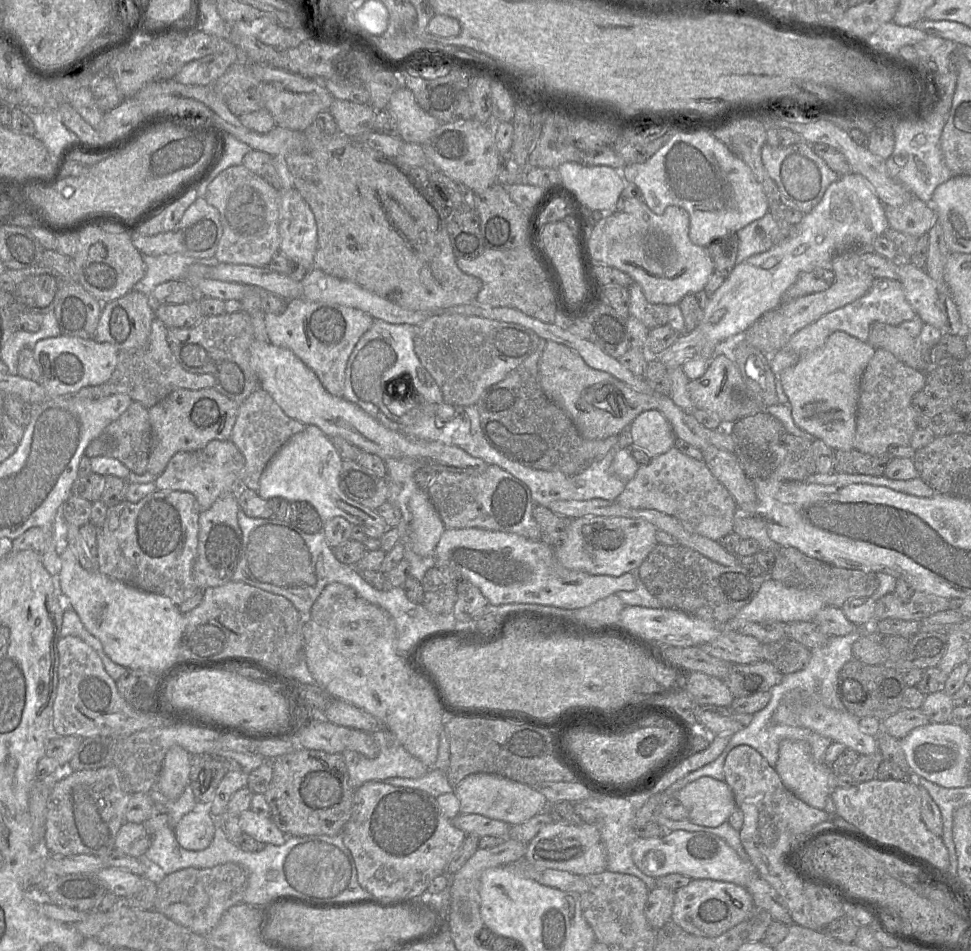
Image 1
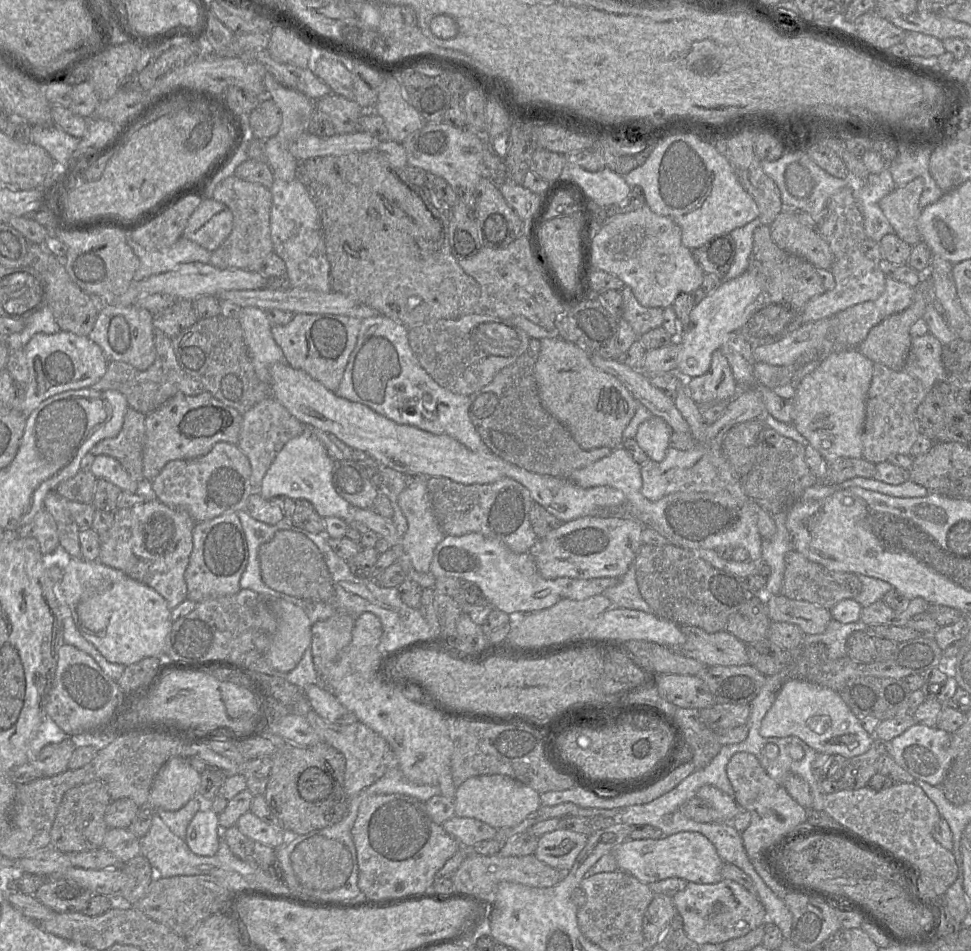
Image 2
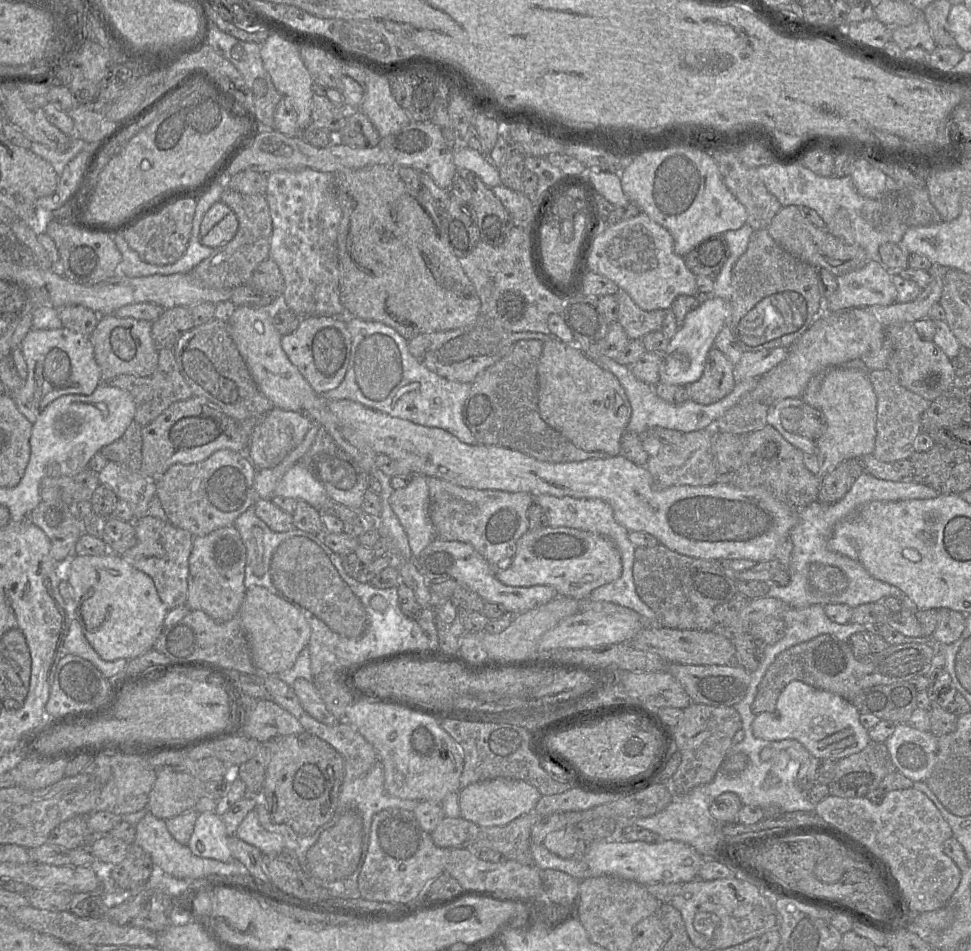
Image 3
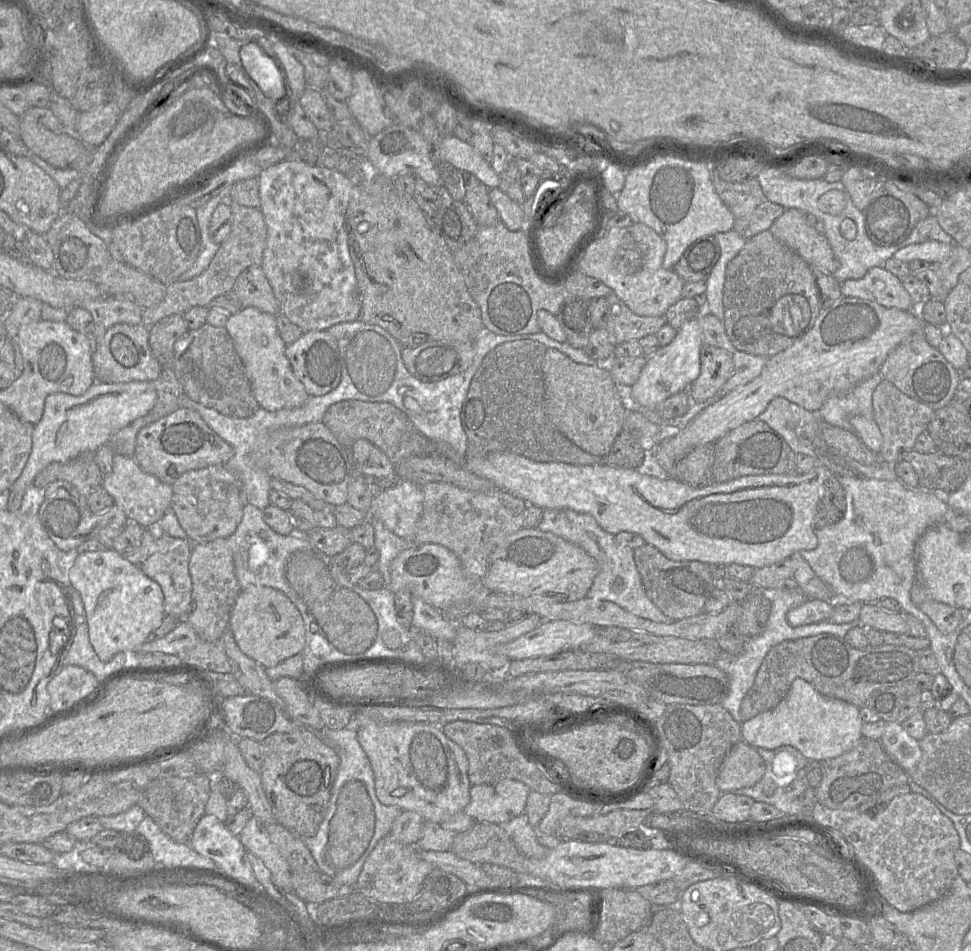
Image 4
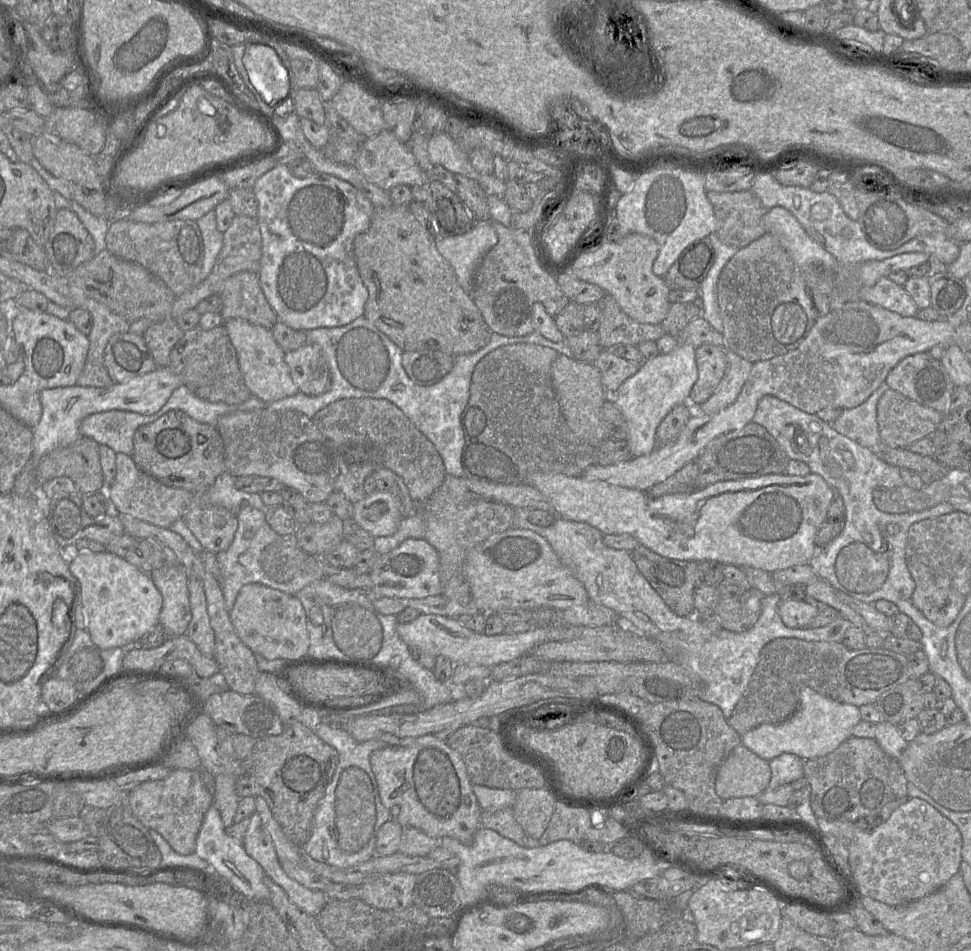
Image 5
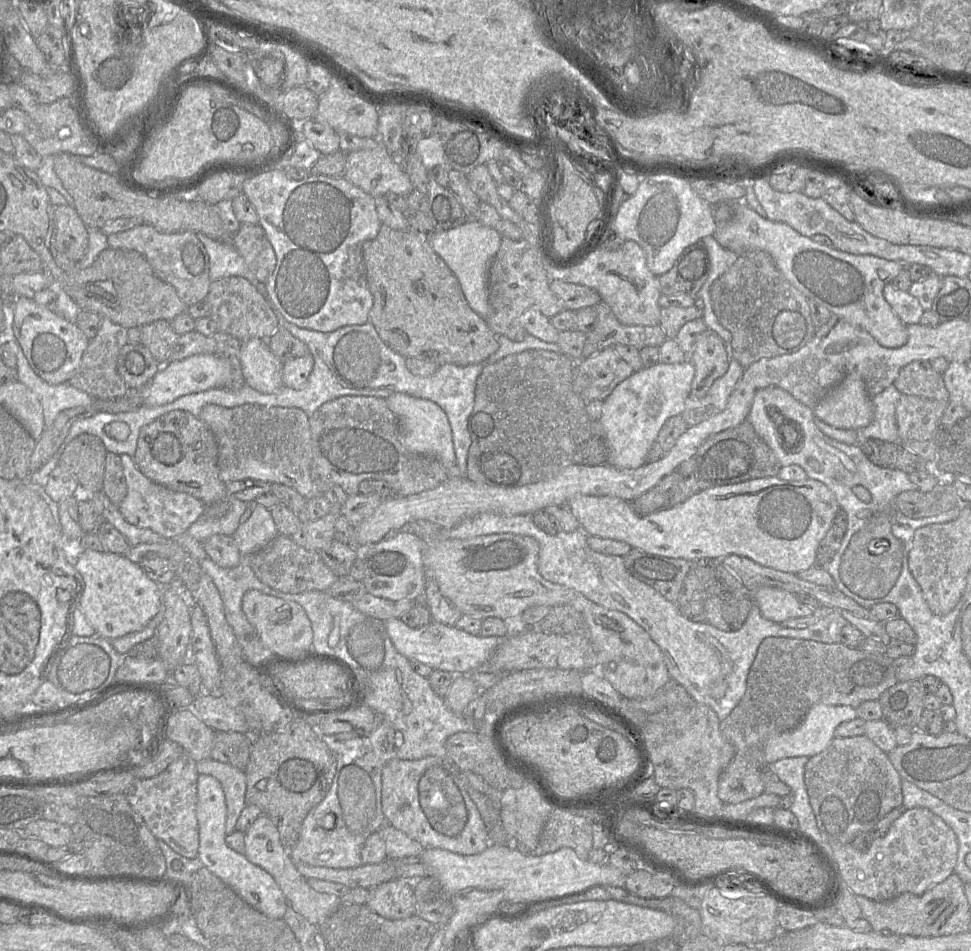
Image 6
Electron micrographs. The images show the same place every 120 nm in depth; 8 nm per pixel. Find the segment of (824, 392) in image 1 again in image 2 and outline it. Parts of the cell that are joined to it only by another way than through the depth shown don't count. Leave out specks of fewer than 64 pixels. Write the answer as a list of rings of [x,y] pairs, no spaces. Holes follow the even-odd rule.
[[[857,348],[835,351],[794,389],[793,425],[827,461],[863,456],[862,435],[873,365]]]

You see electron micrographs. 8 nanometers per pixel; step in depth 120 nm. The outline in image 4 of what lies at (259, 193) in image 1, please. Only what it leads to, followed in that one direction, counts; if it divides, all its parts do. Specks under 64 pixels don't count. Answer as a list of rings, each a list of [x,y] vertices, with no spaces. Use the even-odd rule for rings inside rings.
[[[230,202],[230,205],[231,231],[220,244],[207,269],[191,279],[166,284],[165,298],[159,304],[143,310],[141,324],[149,328],[166,316],[183,314],[195,306],[208,307],[214,298],[232,290],[242,271],[250,266],[261,266],[266,246],[267,226],[260,208],[247,207],[235,202]]]

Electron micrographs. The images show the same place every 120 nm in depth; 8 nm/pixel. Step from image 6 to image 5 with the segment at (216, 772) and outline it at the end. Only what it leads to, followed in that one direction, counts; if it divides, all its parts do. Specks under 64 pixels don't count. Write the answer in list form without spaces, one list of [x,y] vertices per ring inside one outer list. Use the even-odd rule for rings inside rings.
[[[217,775],[214,777],[213,805],[220,813],[225,828],[234,823],[239,797],[235,786],[238,777]]]

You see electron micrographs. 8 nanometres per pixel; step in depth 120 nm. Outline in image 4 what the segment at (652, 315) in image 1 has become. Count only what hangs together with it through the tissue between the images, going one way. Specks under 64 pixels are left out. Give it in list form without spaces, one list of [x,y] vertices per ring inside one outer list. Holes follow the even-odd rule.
[[[614,292],[605,298],[610,307],[605,329],[616,345],[655,335],[666,324],[664,316],[639,316],[633,313]]]

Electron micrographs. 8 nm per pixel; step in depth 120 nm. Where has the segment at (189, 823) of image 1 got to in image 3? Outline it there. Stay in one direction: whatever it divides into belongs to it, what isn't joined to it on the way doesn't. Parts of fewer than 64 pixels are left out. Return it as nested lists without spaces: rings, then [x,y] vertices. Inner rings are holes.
[[[215,811],[198,814],[187,846],[198,857],[215,859],[221,862],[228,862],[233,859],[228,847],[225,825]]]

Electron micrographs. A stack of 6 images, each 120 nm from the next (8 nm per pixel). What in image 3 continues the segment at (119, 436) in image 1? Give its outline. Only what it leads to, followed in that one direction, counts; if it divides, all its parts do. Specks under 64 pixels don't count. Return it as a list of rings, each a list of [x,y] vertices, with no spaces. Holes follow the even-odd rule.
[[[135,420],[116,441],[104,446],[100,453],[108,461],[121,464],[129,470],[141,472],[142,465],[142,426]]]

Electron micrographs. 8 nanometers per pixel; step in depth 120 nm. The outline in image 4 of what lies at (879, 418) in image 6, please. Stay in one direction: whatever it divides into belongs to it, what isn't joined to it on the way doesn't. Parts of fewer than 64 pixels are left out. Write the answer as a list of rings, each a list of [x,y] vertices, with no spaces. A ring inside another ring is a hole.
[[[877,373],[859,383],[849,393],[828,398],[817,412],[819,418],[845,430],[852,430],[850,419],[854,416],[874,419],[873,392],[882,380],[884,378]]]

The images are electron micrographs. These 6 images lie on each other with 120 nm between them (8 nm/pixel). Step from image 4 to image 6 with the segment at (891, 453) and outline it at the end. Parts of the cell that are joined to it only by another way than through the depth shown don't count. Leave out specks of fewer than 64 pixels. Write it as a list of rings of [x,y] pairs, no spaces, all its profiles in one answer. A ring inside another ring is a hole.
[[[902,394],[896,405],[899,441],[929,441],[949,400]]]

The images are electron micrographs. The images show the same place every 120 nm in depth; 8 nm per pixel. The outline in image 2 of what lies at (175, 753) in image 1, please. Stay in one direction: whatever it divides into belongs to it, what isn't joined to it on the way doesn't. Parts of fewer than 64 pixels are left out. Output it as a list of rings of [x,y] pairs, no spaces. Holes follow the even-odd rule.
[[[174,756],[163,764],[154,778],[148,803],[156,809],[177,811],[198,793],[200,773],[188,759]]]

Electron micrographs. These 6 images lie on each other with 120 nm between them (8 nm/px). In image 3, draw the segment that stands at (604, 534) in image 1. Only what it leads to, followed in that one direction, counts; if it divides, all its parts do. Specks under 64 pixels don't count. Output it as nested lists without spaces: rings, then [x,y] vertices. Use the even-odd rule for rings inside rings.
[[[548,526],[528,530],[517,541],[509,567],[498,571],[495,577],[513,587],[551,586],[558,596],[579,601],[589,597],[594,589],[616,581],[621,574],[621,556],[610,540],[592,532]]]

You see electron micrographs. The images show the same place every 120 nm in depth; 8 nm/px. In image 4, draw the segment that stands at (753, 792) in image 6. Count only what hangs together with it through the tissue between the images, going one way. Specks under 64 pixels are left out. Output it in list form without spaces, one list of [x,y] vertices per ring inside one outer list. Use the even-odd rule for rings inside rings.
[[[740,740],[725,755],[717,773],[721,792],[754,786],[764,776],[766,765],[757,750]]]

